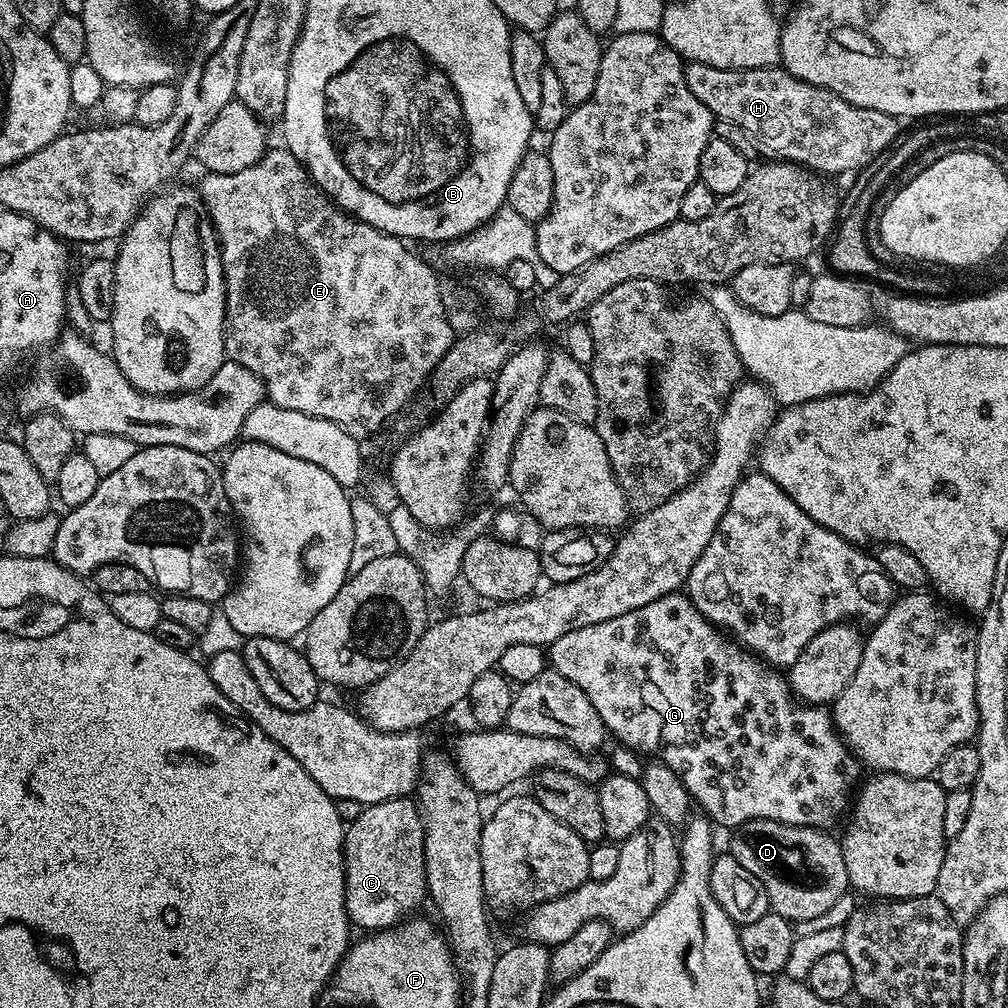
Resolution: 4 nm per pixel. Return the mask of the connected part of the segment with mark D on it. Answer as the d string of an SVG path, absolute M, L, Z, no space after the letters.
M751 820L741 824L731 833L732 848L730 854L766 886L768 907L782 918L790 921L815 918L825 914L843 895L850 892L846 862L842 858L840 840L832 837L831 831L811 828L805 824L783 824L777 820Z

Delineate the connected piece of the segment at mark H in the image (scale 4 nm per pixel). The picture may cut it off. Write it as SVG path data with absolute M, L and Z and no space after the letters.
M689 61L685 65L684 77L690 92L710 110L713 117L734 122L746 130L761 155L776 154L778 156L775 157L783 161L805 166L818 174L842 174L860 170L876 158L878 160L899 137L900 122L897 117L878 110L867 110L866 107L856 107L832 91L802 82L782 66L734 69Z

